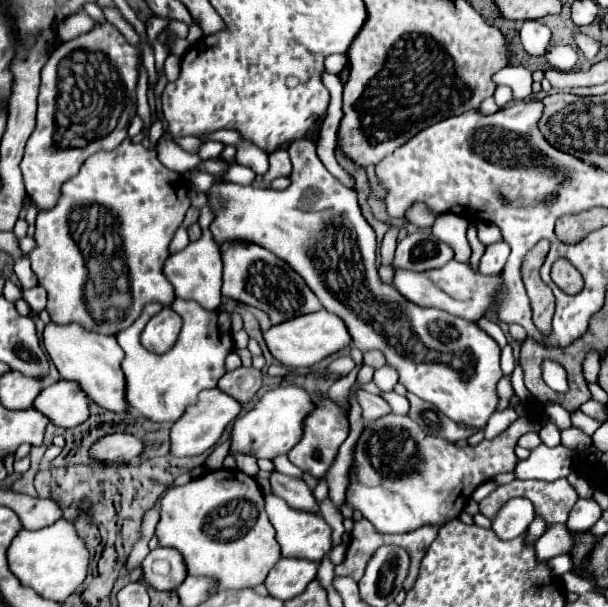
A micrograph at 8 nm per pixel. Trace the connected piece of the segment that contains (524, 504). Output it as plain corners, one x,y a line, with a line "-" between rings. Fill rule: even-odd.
516,497
506,501
492,519
492,531
500,539
514,539
528,529
534,519
534,507
528,499

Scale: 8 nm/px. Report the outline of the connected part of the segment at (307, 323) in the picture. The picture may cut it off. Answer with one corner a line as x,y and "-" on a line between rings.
320,309
316,313
300,315
300,317
284,321
280,325
272,325
268,331
264,331
264,341
274,359
278,359
286,367
298,369
298,367
310,367
310,365
322,361
326,355
332,355
332,353
344,349
346,345
352,343
352,337
350,337
344,321
340,321
340,317
328,313
326,309

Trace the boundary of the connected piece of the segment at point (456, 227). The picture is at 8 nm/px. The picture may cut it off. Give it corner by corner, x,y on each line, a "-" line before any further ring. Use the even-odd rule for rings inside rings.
440,215
432,225
432,233
454,249
456,253
454,259
460,263
466,263
470,253
468,241
466,241
466,227
468,227
468,221
456,215

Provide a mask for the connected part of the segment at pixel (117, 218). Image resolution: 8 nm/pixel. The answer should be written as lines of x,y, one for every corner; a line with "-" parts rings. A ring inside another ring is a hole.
126,137
116,149
100,151
86,159
80,173
74,179
66,181
66,185
62,187
58,205
54,209
40,211
36,219
34,239
38,247
30,253
30,261
34,273
38,275
38,283
48,291
46,309
50,313
50,319
58,325
78,323
86,331
116,337
138,319
148,303
170,307
170,303
174,301
174,293
172,285
168,285
168,279
162,273
162,265
170,255
168,245
190,207
188,189
190,185
184,175
166,169
158,161
155,149
136,145
130,137
-
76,239
96,239
96,249
88,249
88,253
96,251
94,269
90,267
90,263
84,261
84,251
82,247
78,247

